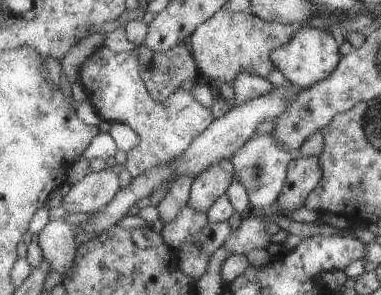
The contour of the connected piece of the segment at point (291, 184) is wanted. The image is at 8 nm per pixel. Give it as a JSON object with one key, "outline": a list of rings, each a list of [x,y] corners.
{"outline":[[[299,156],[288,164],[286,184],[276,200],[282,210],[294,212],[306,207],[308,196],[322,180],[319,156]]]}

